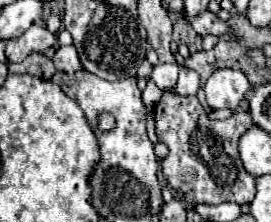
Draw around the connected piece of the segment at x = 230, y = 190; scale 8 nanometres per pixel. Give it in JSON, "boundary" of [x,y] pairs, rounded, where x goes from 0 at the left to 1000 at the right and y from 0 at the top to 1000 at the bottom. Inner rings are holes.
{"boundary":[[[631,401],[601,410],[594,455],[572,473],[572,581],[587,635],[624,662],[624,698],[594,734],[601,797],[616,824],[675,878],[690,923],[808,923],[830,905],[867,905],[904,923],[941,887],[941,797],[926,797],[882,716],[875,635],[934,563],[911,500],[867,500],[830,545],[786,545],[764,527],[756,491],[727,437],[668,437]]]}

